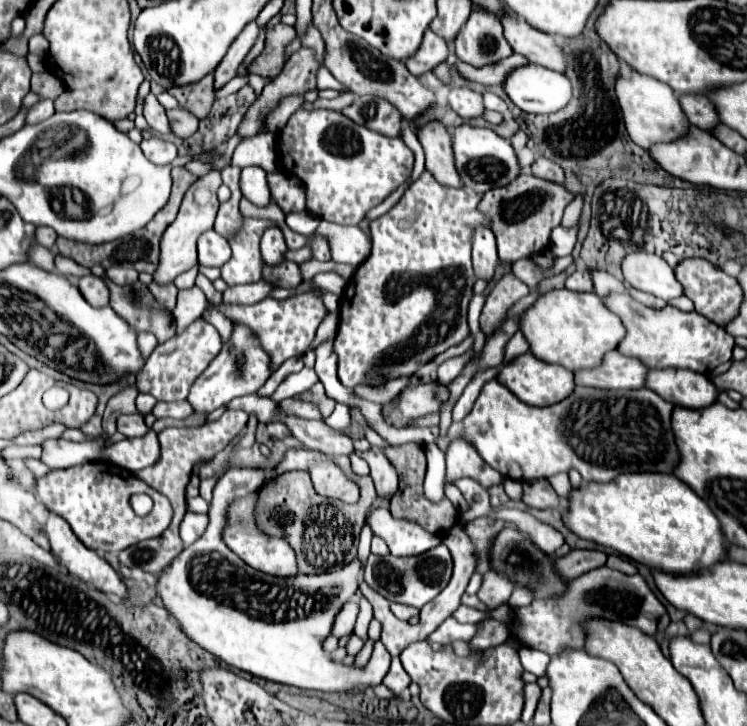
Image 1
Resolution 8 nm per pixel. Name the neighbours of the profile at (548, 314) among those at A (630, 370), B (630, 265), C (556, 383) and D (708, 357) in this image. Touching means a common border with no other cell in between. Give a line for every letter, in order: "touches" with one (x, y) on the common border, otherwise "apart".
A: touches (597, 364)
B: apart
C: touches (551, 363)
D: touches (617, 317)

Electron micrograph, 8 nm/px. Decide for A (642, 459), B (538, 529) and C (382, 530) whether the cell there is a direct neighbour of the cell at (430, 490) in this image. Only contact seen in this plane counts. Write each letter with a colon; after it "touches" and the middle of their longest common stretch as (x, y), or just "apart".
A: touches (439, 448)
B: apart
C: apart

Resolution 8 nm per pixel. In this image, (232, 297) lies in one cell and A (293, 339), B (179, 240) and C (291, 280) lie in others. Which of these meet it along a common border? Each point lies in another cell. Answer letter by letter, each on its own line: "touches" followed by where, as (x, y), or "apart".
A: touches (244, 304)
B: apart
C: touches (267, 281)

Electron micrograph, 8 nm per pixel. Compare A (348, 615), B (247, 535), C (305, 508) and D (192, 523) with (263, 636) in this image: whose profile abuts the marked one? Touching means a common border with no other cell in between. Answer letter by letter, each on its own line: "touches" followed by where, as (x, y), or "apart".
A: touches (337, 613)
B: touches (238, 555)
C: touches (328, 571)
D: touches (201, 534)

